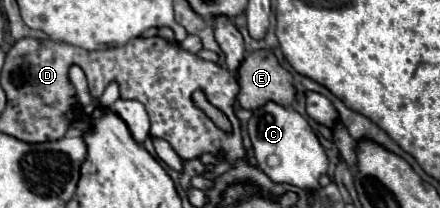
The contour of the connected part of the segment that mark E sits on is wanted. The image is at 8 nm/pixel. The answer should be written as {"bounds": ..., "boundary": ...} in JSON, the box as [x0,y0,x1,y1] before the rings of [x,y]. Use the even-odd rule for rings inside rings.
{"bounds":[238,51,296,109],"boundary":[[[254,51],[246,55],[238,69],[238,103],[244,109],[258,109],[266,105],[266,101],[288,107],[296,99],[294,85],[290,93],[290,79],[290,73],[278,63],[278,59],[274,61],[272,51]]]}

